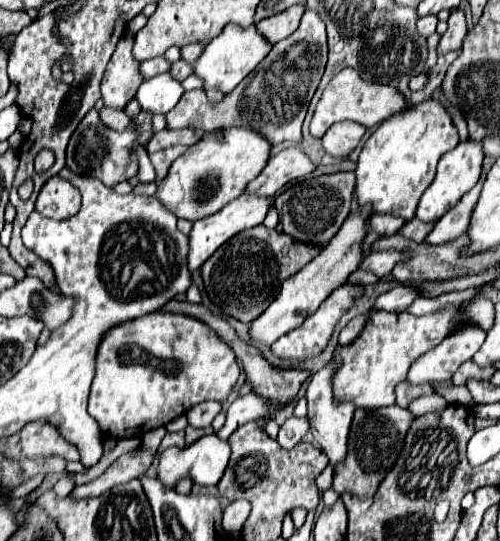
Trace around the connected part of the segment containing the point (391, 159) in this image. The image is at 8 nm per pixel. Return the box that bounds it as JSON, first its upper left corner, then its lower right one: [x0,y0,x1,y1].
[354,100,458,220]

